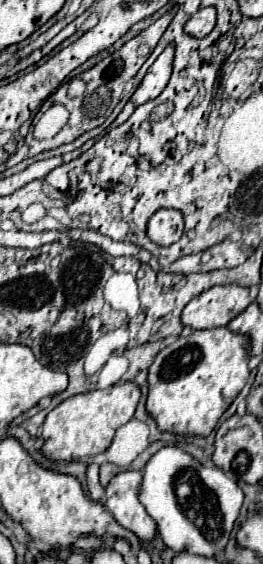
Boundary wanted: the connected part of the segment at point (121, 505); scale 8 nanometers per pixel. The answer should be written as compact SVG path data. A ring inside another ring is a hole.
M126 470L116 474L106 486L106 508L118 524L132 530L142 542L150 542L156 534L156 522L148 516L138 500L142 472Z

